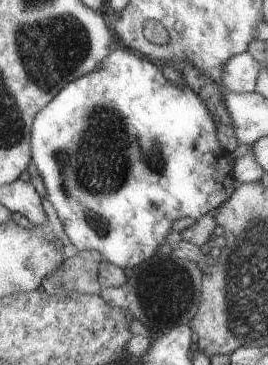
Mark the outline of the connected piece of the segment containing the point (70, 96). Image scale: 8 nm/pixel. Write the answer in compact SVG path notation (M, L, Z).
M114 46L112 52L104 59L104 65L98 71L93 70L90 74L82 75L77 79L74 79L73 82L69 83L69 85L65 86L59 93L54 97L53 101L49 102L41 111L38 111L37 117L34 119L33 123L33 133L30 135L30 150L33 152L33 162L38 169L39 175L45 184L45 187L48 191L47 199L51 201L53 207L56 209L58 213L58 217L63 224L65 233L67 237L69 237L71 243L75 245L78 251L98 251L101 253L104 259L109 260L111 263L114 263L116 266L119 266L122 270L126 272L130 272L135 266L141 265L146 259L153 257L157 254L157 249L161 247L161 245L165 244L167 241L167 235L169 235L169 231L173 229L173 224L178 219L183 218L193 218L197 221L202 217L203 214L210 213L211 210L217 209L222 203L225 203L230 199L231 194L234 193L235 189L237 189L237 181L232 174L232 169L228 155L229 153L223 149L222 144L220 143L217 136L217 123L215 119L213 119L213 115L208 111L206 103L203 103L203 100L193 89L191 89L190 85L184 81L184 77L182 75L182 83L178 86L169 83L165 77L163 77L163 73L161 73L161 69L155 65L155 63L151 63L151 61L147 61L147 59L141 59L137 53L133 53L133 50L129 48L122 48Z

